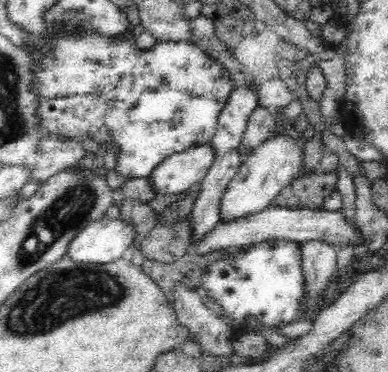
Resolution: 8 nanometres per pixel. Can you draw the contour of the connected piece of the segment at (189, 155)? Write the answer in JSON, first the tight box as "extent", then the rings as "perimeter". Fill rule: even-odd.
{"extent":[148,143,216,195],"perimeter":[[[202,143],[200,146],[191,146],[179,153],[174,153],[172,156],[162,161],[158,168],[154,170],[153,174],[148,176],[152,179],[155,190],[160,195],[178,195],[192,190],[201,180],[209,173],[216,160],[216,148],[212,143]]]}

